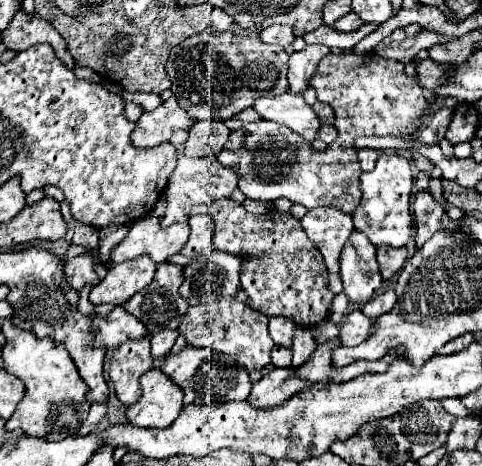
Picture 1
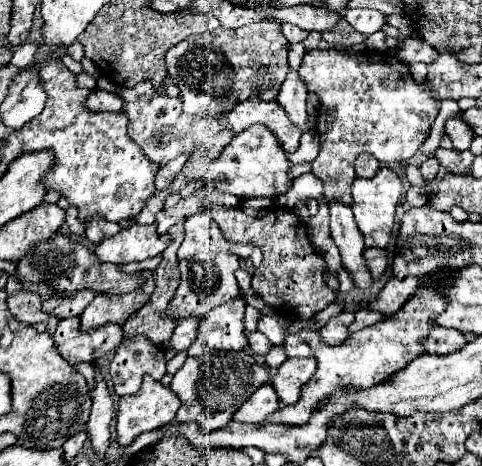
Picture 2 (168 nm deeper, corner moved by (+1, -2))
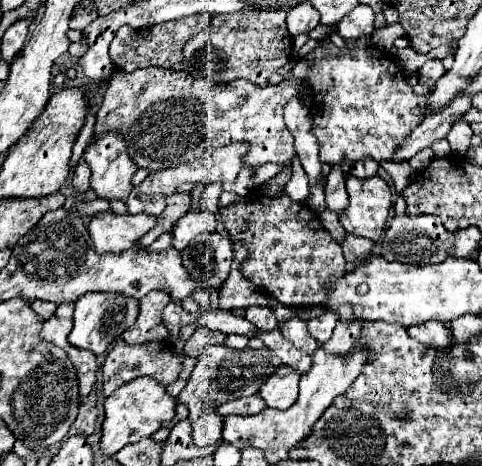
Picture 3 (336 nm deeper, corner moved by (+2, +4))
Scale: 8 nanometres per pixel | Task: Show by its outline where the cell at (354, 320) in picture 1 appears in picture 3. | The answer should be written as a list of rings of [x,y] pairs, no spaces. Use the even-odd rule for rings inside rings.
[[[327,310],[327,312],[323,312],[321,316],[311,318],[311,320],[307,322],[307,328],[309,328],[309,334],[311,334],[317,342],[323,344],[323,342],[327,342],[327,340],[331,338],[333,328],[335,328],[337,322],[339,322],[337,314],[333,314],[333,310]]]

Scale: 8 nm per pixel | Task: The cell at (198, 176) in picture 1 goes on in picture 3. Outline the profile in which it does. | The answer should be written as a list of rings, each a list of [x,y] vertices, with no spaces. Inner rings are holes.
[[[185,192],[185,194],[173,194],[171,198],[167,198],[165,210],[157,216],[157,226],[155,226],[153,230],[149,230],[149,232],[139,240],[139,246],[145,248],[145,246],[149,246],[155,238],[159,238],[163,232],[167,232],[167,230],[189,210],[189,204],[191,204],[189,192]]]

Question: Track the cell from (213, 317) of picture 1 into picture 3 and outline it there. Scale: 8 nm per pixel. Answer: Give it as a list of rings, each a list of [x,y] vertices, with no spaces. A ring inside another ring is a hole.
[[[201,328],[185,342],[185,354],[187,356],[199,356],[207,346],[223,344],[225,338],[227,338],[227,334],[221,334],[221,332],[209,330],[209,328]]]

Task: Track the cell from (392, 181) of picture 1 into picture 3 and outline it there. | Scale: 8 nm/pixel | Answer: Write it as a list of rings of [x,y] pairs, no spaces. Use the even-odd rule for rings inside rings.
[[[381,176],[367,180],[347,178],[349,208],[339,214],[339,220],[347,234],[363,236],[377,242],[387,226],[391,208],[391,188]]]

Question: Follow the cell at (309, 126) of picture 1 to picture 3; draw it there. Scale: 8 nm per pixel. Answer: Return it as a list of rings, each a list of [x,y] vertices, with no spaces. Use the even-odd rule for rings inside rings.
[[[159,66],[141,68],[131,74],[117,70],[109,78],[103,104],[97,112],[95,132],[121,130],[133,162],[151,172],[191,162],[207,148],[219,148],[239,140],[251,144],[243,164],[281,164],[295,158],[293,136],[283,122],[283,104],[297,94],[293,82],[301,80],[287,76],[279,86],[257,86],[239,78],[217,86],[183,70],[169,72]]]

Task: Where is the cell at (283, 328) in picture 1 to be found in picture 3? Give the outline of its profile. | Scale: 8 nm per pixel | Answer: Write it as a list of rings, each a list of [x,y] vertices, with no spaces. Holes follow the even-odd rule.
[[[251,306],[251,308],[247,308],[245,318],[247,318],[251,324],[255,324],[259,330],[263,330],[263,332],[271,332],[277,327],[275,314],[271,308]]]

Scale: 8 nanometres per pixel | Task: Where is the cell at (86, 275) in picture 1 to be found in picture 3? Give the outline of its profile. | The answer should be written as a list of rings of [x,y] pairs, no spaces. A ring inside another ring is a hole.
[[[35,300],[35,302],[31,304],[31,308],[33,308],[41,318],[51,318],[51,316],[55,314],[55,310],[57,310],[57,304],[53,304],[53,302],[43,302],[43,300]]]

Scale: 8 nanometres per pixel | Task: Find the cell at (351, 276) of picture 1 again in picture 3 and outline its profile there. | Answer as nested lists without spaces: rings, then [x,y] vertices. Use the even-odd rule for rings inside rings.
[[[333,166],[325,180],[325,204],[331,212],[341,214],[347,206],[347,192],[345,192],[345,178],[341,166]]]

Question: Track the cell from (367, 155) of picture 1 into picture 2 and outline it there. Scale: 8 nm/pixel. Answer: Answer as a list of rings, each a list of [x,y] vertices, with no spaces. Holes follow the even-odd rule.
[[[358,156],[356,160],[356,176],[358,178],[372,178],[380,170],[378,160],[374,156]]]

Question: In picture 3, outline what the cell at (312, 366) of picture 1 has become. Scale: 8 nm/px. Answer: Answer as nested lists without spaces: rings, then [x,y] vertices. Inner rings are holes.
[[[279,366],[275,372],[267,378],[267,382],[261,386],[259,396],[267,402],[271,408],[289,408],[297,400],[297,382],[299,382],[299,372],[291,366]]]

